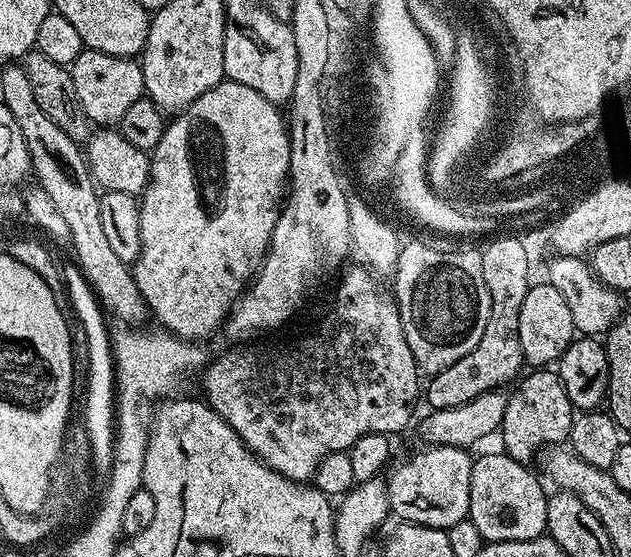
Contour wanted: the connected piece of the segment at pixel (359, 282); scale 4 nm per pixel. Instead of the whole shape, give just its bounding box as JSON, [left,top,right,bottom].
[202,265,422,483]

